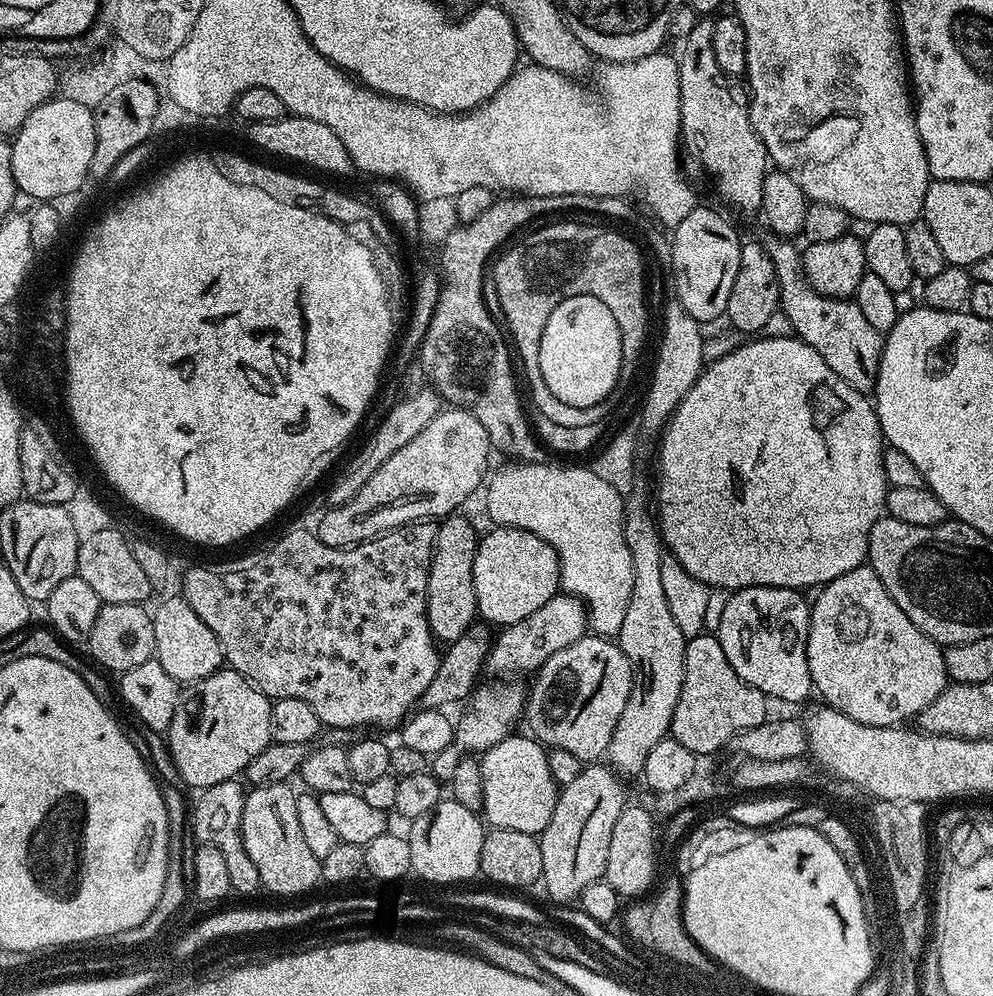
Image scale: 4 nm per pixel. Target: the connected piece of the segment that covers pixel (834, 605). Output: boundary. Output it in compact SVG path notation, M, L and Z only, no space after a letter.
M861 566L834 578L828 584L823 585L816 594L816 601L813 599L810 604L812 613L810 614L810 630L806 642L806 662L810 666L810 678L815 695L817 697L820 695L824 699L821 701L827 707L846 714L851 720L857 720L859 724L875 728L895 728L911 721L908 720L911 716L912 719L919 717L920 712L926 710L926 706L930 706L930 702L934 702L934 698L938 698L938 694L942 694L942 690L948 687L950 681L944 661L944 648L936 644L926 634L922 634L922 630L918 630L918 626L914 626L914 622L910 622L910 618L906 618L902 606L898 606L898 602L894 602L894 598L890 598L886 586L882 586L878 574L870 566Z

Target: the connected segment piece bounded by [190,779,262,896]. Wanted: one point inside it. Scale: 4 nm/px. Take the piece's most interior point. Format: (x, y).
(216, 819)

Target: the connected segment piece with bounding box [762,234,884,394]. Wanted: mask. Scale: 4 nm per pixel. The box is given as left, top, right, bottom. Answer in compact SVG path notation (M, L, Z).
M768 234L762 240L765 250L774 262L780 287L779 311L786 314L796 339L814 346L822 354L822 362L842 378L854 390L868 394L876 387L880 359L884 353L884 336L858 310L855 299L839 296L824 296L815 292L808 279L804 277L802 252L795 248L791 239L775 234Z

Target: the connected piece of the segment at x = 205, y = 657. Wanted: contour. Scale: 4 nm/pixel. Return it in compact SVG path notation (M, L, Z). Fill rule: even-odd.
M183 595L168 596L152 612L154 622L155 660L177 682L201 680L210 674L220 671L224 664L224 655L218 646L218 638L214 638L214 630L190 610Z

